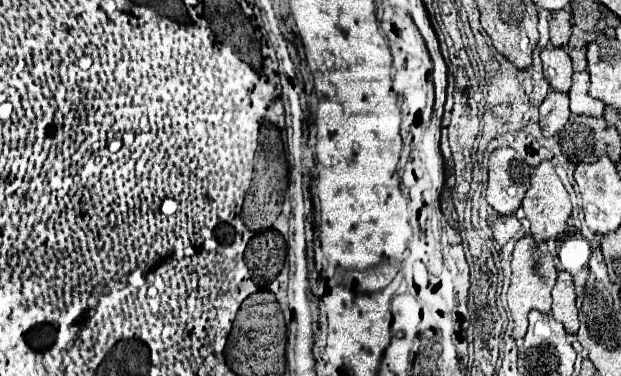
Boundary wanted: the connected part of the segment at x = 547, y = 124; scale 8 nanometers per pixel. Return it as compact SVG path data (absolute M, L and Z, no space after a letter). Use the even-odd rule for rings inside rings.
M549 92L547 98L543 100L543 104L539 106L539 114L541 114L539 126L543 130L543 136L553 136L553 134L561 132L571 116L567 94Z

